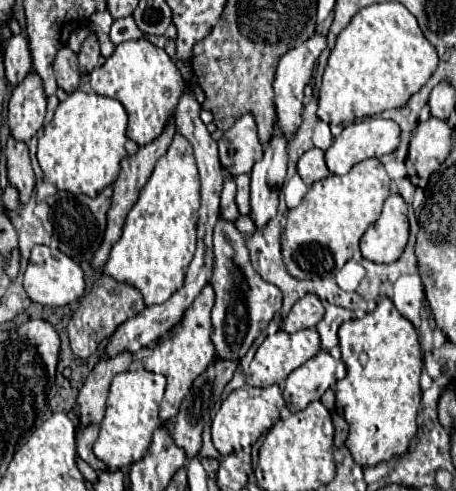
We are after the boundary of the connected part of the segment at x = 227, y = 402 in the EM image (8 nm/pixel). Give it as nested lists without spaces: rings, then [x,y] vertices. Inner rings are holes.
[[[278,385],[270,387],[242,387],[232,391],[220,405],[218,413],[212,421],[212,443],[218,449],[218,453],[230,455],[238,449],[250,449],[262,433],[266,433],[274,425],[274,417],[280,417],[280,407],[284,407],[282,391]]]

